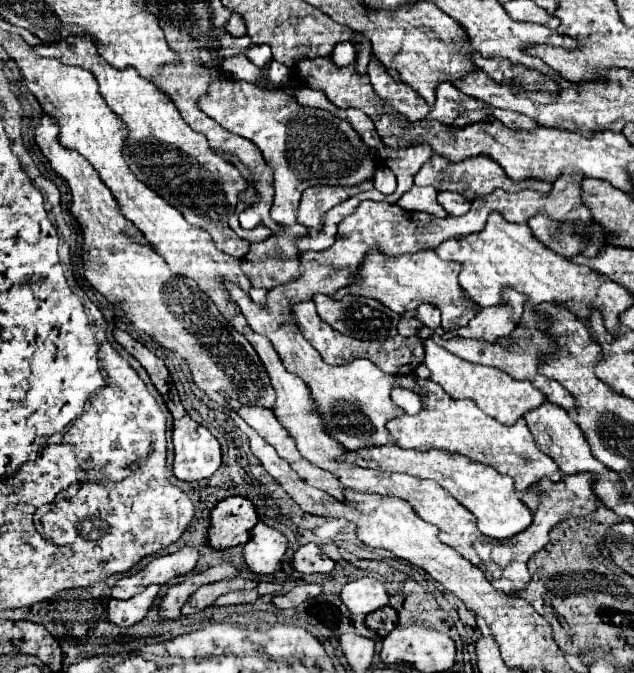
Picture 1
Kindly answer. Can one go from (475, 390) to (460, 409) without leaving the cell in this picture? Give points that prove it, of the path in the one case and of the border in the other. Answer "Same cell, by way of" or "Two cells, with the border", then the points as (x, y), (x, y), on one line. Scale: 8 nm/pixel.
Two cells, with the border (433, 380), (440, 384), (451, 397), (454, 397), (454, 400), (473, 400), (480, 410), (501, 422)

